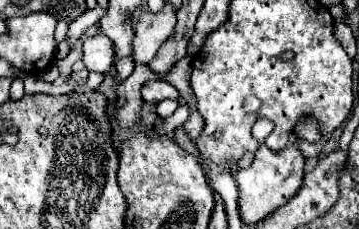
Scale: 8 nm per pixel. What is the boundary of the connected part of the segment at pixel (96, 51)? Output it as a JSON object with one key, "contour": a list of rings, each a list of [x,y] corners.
{"contour":[[[95,35],[83,45],[83,63],[89,71],[109,73],[115,63],[115,47],[113,41],[105,35]]]}

